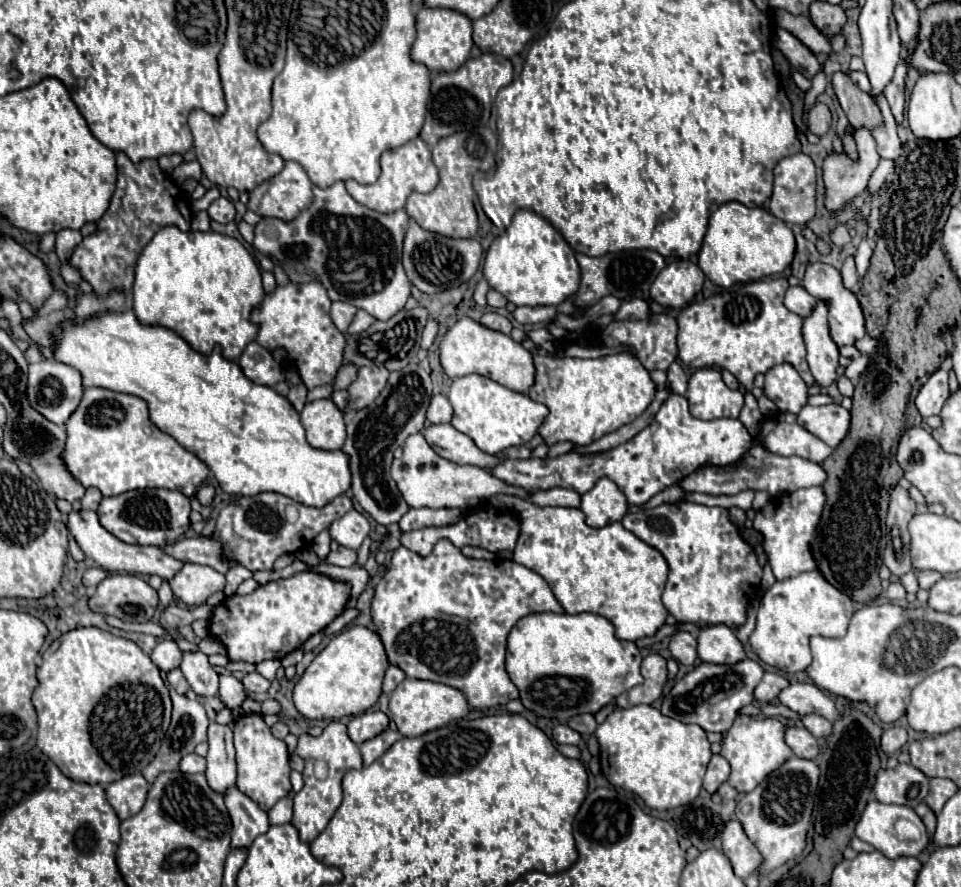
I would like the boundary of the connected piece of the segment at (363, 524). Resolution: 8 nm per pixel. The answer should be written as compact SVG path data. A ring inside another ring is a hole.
M352 509L350 513L346 513L344 517L336 519L330 525L330 537L348 549L358 549L362 541L368 537L368 531L370 531L368 519L356 509Z

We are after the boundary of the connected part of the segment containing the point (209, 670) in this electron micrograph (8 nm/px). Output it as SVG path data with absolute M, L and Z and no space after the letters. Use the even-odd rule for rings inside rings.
M200 651L184 653L180 669L196 695L212 697L212 693L218 693L218 673L208 663L208 657L204 653Z

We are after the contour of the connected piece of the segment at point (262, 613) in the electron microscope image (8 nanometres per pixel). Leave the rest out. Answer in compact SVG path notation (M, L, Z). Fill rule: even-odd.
M302 571L288 579L260 585L250 595L228 597L214 607L208 631L226 647L230 661L262 663L266 659L284 659L288 653L300 649L310 635L330 625L332 619L344 611L348 597L350 587L346 583Z

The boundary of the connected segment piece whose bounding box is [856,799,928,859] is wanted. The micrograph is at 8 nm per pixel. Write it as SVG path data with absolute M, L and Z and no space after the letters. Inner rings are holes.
M872 799L866 805L856 825L856 837L870 843L872 847L876 847L880 853L884 853L890 859L896 859L902 855L918 857L922 849L926 849L928 845L924 823L910 807L886 805L886 803L878 803L876 799ZM896 819L908 819L914 825L918 825L918 829L922 831L922 839L920 841L898 841L896 831L894 831Z

